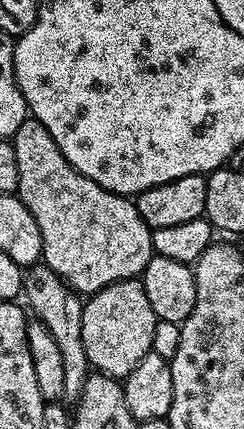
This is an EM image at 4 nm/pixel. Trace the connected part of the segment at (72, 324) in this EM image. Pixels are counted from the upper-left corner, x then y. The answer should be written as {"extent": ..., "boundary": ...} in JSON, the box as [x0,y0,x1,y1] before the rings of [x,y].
{"extent":[22,265,90,401],"boundary":[[[37,265],[27,268],[22,279],[22,299],[27,310],[34,314],[35,322],[41,323],[50,331],[58,345],[62,357],[62,370],[64,374],[64,399],[75,401],[80,398],[82,385],[86,385],[90,374],[86,349],[82,345],[82,299],[71,287],[67,287],[60,280],[60,275],[54,273],[49,267]]]}

